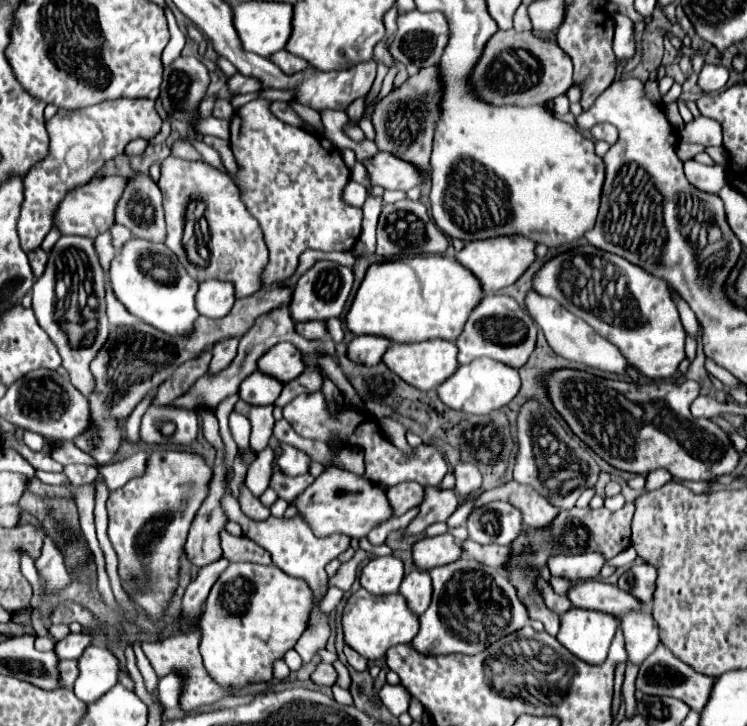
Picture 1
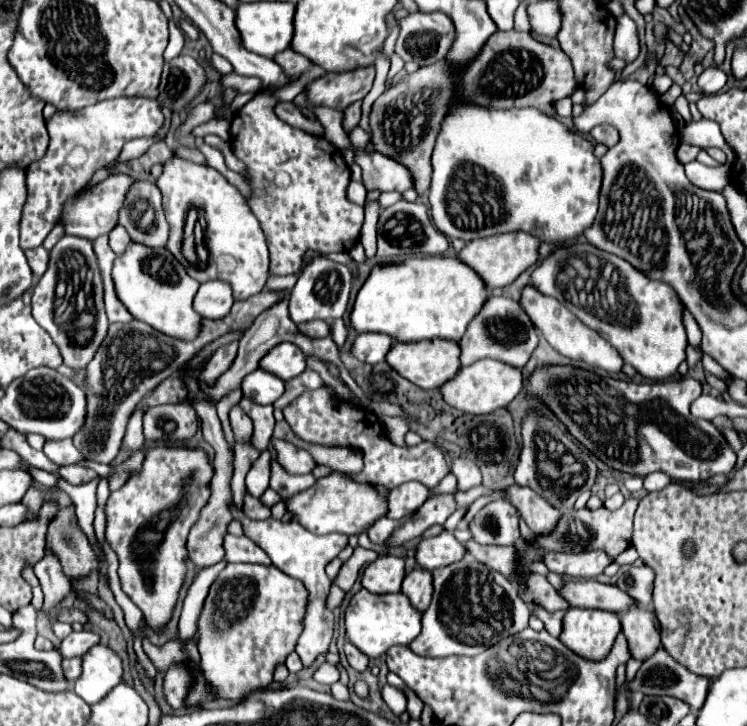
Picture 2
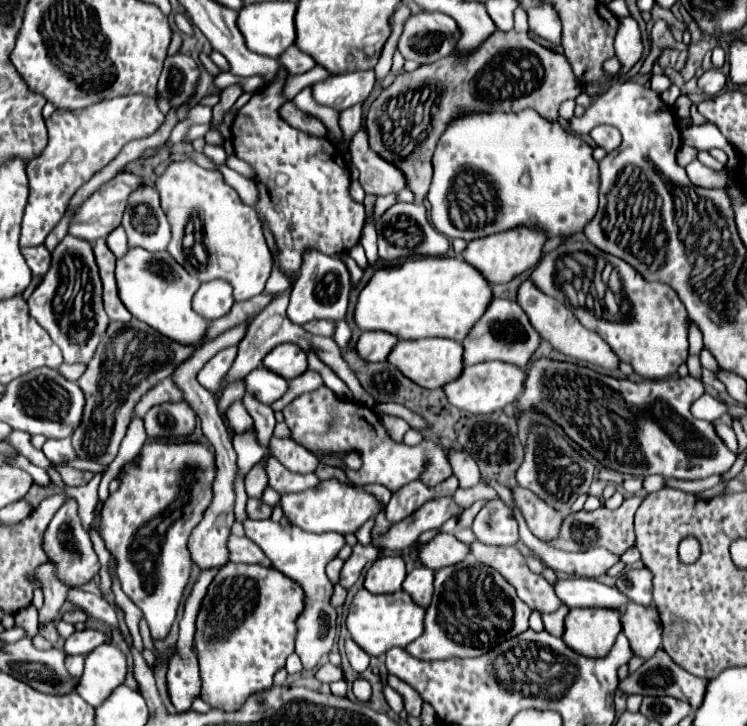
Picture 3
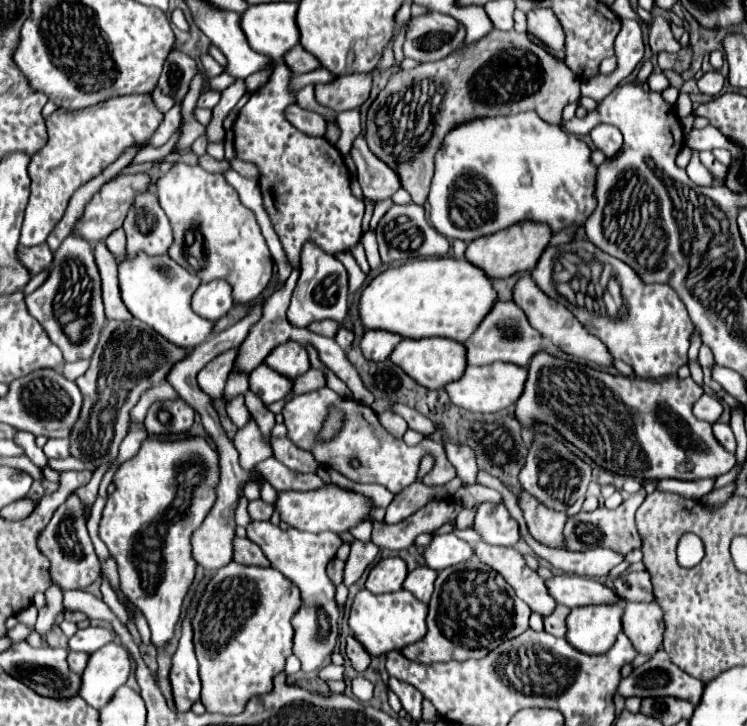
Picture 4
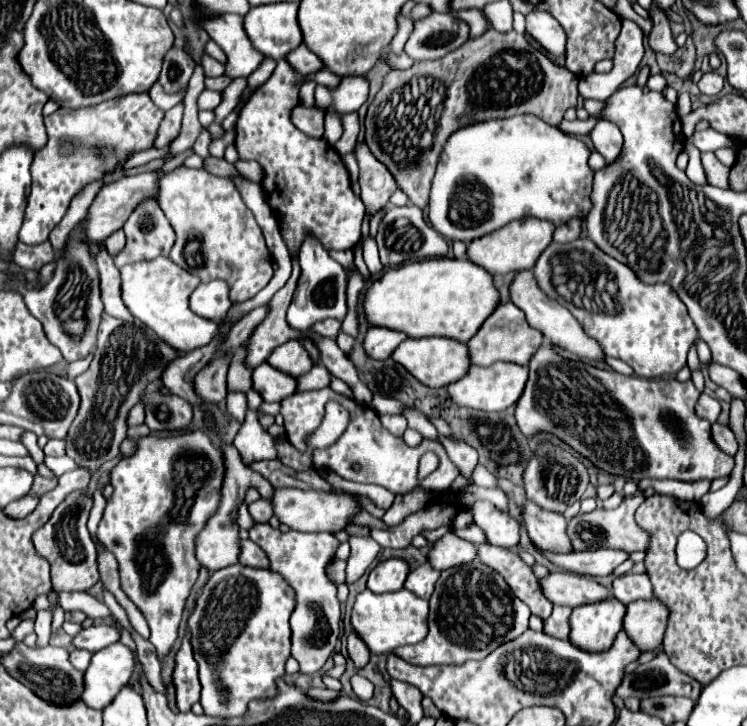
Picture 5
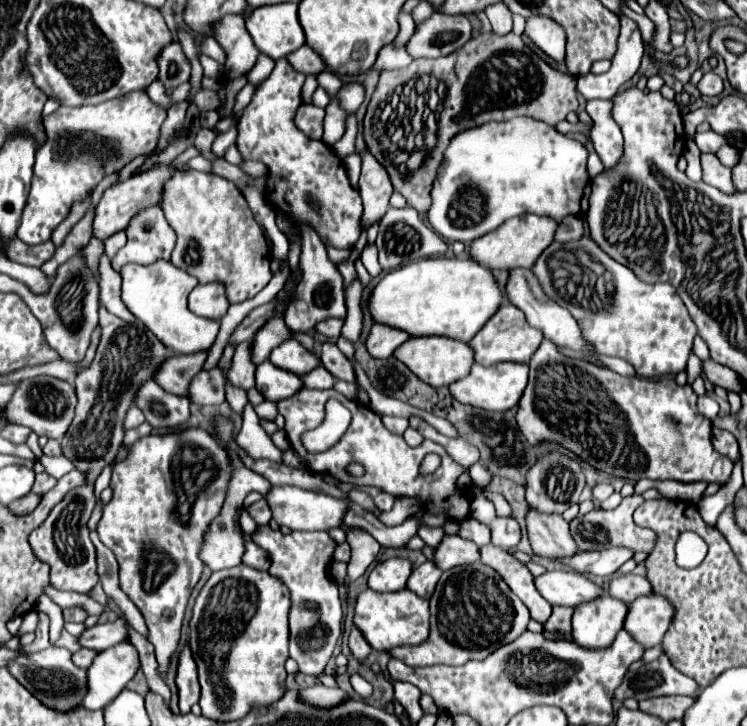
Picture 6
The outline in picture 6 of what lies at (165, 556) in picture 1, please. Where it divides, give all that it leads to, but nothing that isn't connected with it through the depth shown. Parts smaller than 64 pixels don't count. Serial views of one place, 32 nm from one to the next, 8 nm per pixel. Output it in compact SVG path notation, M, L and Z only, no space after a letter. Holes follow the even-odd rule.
M184 428L170 434L148 434L140 438L130 448L130 454L112 468L110 488L114 494L104 508L96 530L100 540L114 552L118 560L120 590L136 604L146 620L148 640L154 644L158 674L162 680L166 680L170 658L180 642L180 628L188 598L202 576L204 562L198 554L204 542L204 534L208 532L212 520L220 514L232 472L234 466L228 450L204 428Z

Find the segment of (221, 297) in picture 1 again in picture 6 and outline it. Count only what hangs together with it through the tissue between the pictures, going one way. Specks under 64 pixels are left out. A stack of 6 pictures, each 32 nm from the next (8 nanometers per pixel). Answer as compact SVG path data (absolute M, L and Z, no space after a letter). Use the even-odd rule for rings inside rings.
M198 284L188 296L188 308L196 316L210 320L220 320L228 310L228 300L224 296L224 284Z

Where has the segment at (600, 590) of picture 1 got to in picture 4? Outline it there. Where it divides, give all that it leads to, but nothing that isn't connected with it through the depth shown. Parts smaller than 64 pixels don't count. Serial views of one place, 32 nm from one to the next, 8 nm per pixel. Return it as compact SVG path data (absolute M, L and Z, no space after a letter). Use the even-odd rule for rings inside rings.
M554 574L550 580L546 580L546 588L548 588L548 594L558 604L564 604L568 608L620 602L620 598L616 596L616 592L612 592L612 588L600 584L594 578Z

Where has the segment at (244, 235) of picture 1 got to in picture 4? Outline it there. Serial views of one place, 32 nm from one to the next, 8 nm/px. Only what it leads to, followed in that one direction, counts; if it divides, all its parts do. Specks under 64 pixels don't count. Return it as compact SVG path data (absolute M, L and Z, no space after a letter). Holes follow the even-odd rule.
M178 162L170 172L166 172L156 182L160 206L166 212L172 230L174 244L170 248L170 258L184 268L190 268L184 258L184 236L188 230L202 234L202 254L206 264L194 274L202 282L216 278L226 280L232 286L232 298L236 304L244 304L256 298L272 278L272 256L250 208L240 202L238 192L226 182L222 174L210 174L200 166L188 166Z

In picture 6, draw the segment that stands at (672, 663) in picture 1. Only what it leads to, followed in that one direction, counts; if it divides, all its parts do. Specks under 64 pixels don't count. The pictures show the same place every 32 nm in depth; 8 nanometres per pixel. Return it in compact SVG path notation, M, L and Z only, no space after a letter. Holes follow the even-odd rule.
M662 654L658 660L642 666L636 672L628 672L622 680L622 684L614 690L614 698L624 702L626 698L646 700L656 696L670 696L670 694L684 694L696 698L698 684L678 672L666 654Z

